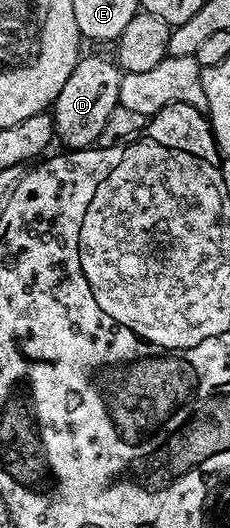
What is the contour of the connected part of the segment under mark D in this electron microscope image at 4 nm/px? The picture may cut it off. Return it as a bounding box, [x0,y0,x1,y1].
[52,54,123,151]

